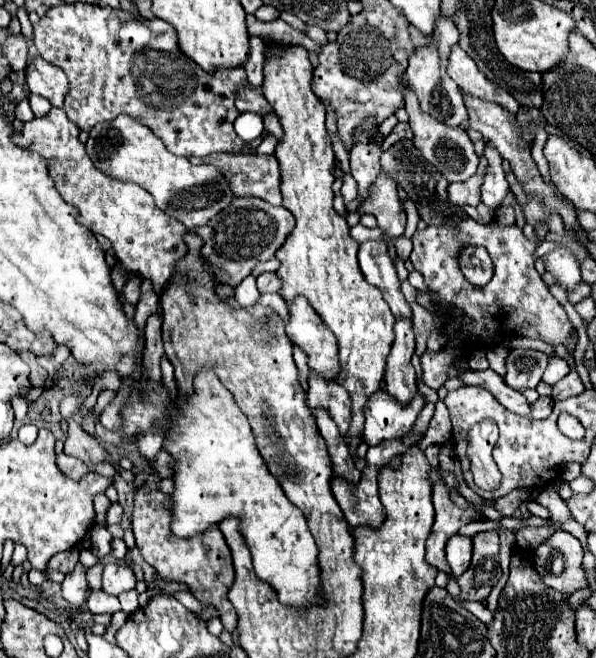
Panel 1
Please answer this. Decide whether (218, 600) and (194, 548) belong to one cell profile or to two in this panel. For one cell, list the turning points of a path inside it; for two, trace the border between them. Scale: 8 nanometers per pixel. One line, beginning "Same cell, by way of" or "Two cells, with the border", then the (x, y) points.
Same cell, by way of (211, 574)

